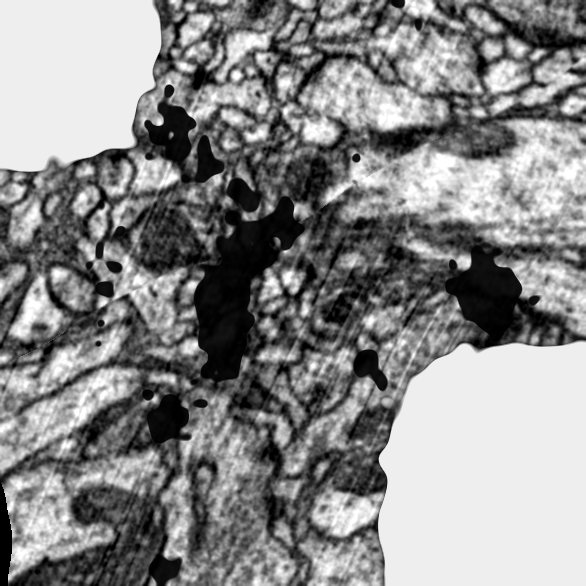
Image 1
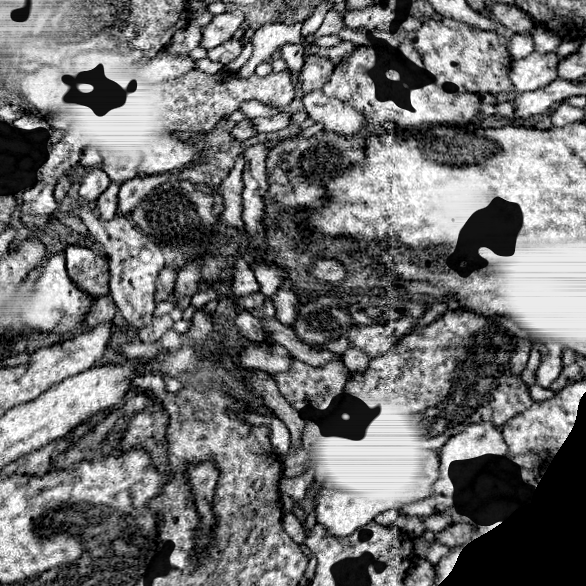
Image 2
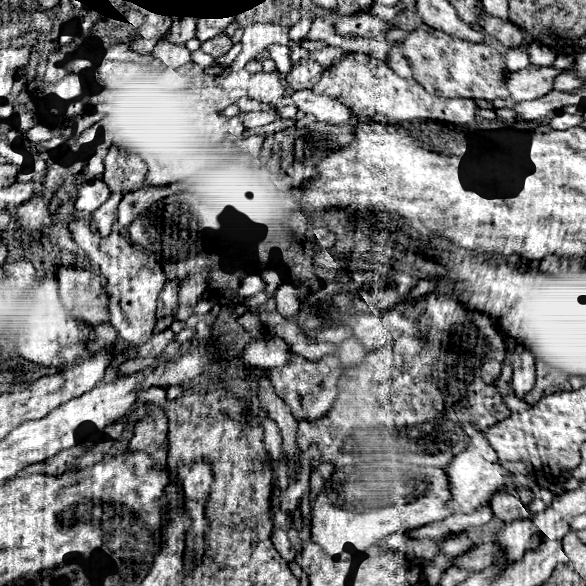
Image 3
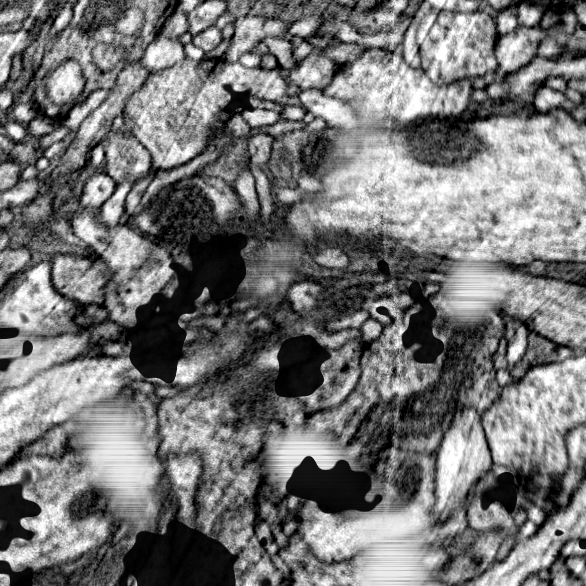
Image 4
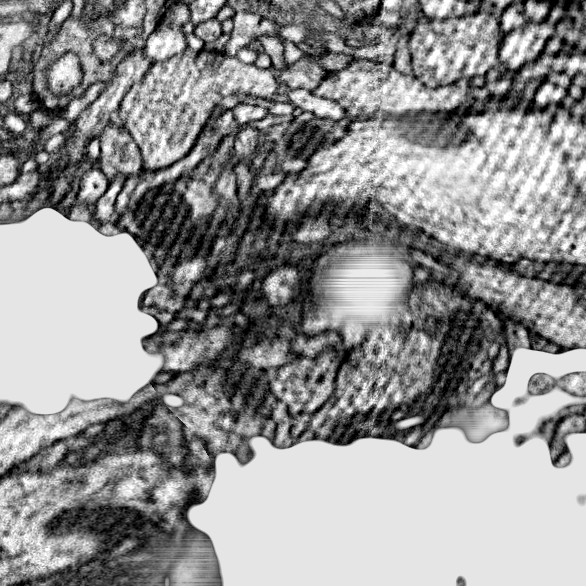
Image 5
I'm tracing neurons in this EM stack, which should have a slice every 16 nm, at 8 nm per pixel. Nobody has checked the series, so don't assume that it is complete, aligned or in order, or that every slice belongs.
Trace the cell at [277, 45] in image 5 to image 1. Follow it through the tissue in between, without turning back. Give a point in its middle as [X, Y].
[266, 62]

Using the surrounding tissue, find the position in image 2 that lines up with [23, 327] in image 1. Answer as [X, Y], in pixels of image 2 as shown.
[43, 309]

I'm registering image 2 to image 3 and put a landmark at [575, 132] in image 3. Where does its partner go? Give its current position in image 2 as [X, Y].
[574, 129]

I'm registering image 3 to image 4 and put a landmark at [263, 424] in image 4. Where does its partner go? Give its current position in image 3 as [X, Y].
[262, 422]

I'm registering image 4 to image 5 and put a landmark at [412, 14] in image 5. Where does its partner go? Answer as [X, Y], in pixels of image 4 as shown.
[419, 4]

